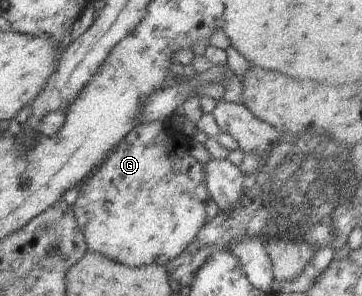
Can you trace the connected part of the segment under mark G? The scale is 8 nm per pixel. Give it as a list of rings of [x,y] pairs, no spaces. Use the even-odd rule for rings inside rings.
[[[157,120],[157,122],[147,122],[147,124],[140,124],[136,126],[114,149],[109,153],[109,156],[103,161],[101,166],[98,166],[94,170],[92,175],[87,180],[82,180],[77,186],[77,200],[73,206],[73,214],[79,226],[79,230],[83,232],[85,240],[88,244],[88,251],[95,252],[95,254],[105,254],[107,258],[113,258],[113,260],[119,260],[121,264],[127,264],[127,266],[145,266],[145,264],[151,264],[151,262],[159,262],[159,264],[167,264],[171,258],[175,260],[176,256],[179,256],[199,234],[199,230],[203,228],[205,224],[205,218],[207,216],[207,202],[210,198],[208,193],[205,174],[203,174],[203,166],[197,159],[190,155],[192,139],[184,136],[180,132],[170,131],[172,127],[168,125],[168,120]]]

